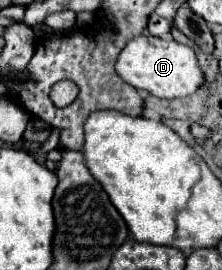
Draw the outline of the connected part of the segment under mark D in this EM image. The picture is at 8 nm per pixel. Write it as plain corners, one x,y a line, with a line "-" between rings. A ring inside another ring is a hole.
138,36
136,40
128,42
128,46
118,56
116,72
122,76
124,82
134,86
136,90
146,90
152,96
168,100
190,96
204,84
204,72
198,66
192,48
176,40
154,36

